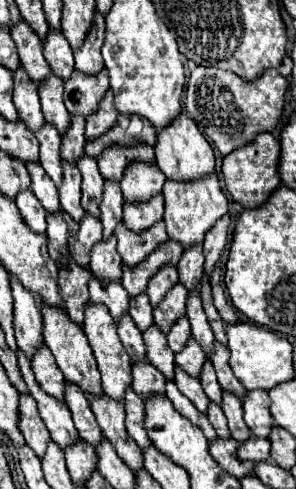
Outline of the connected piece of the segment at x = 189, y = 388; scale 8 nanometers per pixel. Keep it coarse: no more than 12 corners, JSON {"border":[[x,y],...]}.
{"border":[[174,368],[174,382],[200,412],[208,408],[198,378]]}

